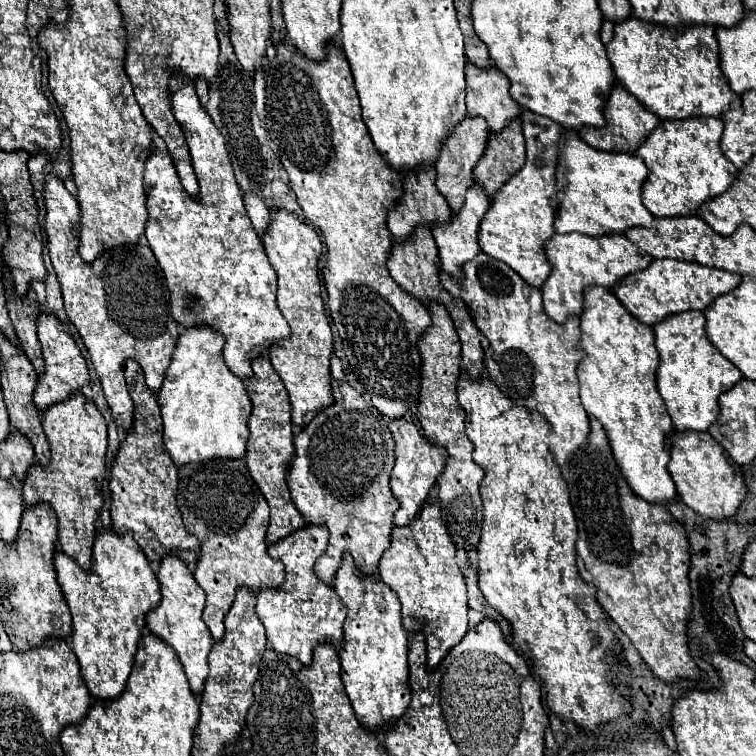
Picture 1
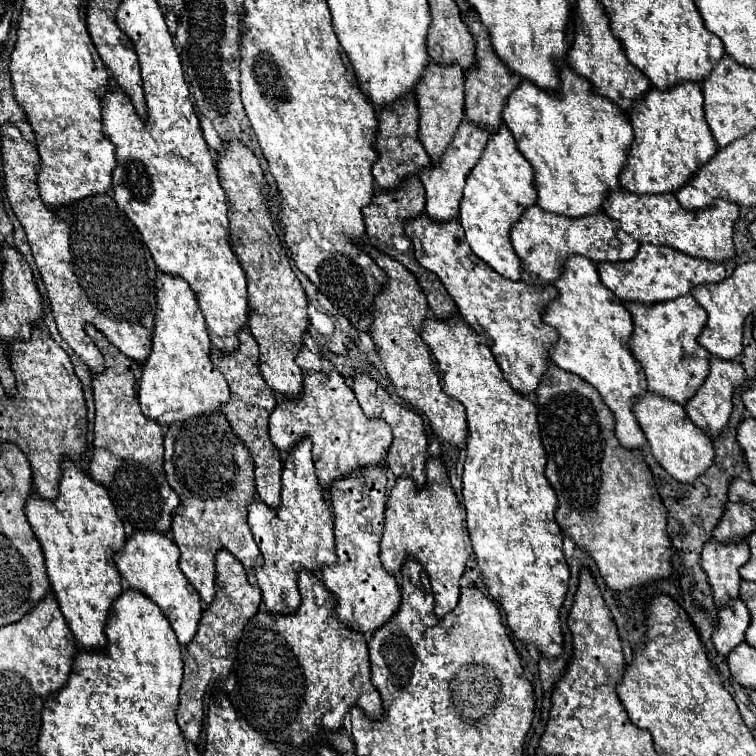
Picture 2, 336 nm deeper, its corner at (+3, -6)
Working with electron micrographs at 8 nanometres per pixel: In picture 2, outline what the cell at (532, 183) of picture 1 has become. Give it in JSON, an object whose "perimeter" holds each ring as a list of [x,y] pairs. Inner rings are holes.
{"perimeter":[[[502,124],[490,136],[478,164],[468,174],[458,216],[472,252],[488,266],[492,266],[498,274],[510,280],[520,280],[520,272],[522,272],[522,262],[516,256],[510,242],[510,228],[514,222],[518,222],[520,214],[526,208],[536,204],[536,198],[538,194],[534,188],[532,166],[518,152],[512,134]]]}

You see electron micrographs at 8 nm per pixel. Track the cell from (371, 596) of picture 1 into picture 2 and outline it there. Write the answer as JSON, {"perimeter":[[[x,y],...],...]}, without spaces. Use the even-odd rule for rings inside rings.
{"perimeter":[[[374,464],[368,468],[356,468],[348,476],[334,480],[332,492],[330,492],[330,502],[332,502],[332,512],[334,512],[334,522],[336,522],[336,554],[338,560],[330,564],[328,568],[322,566],[322,582],[326,588],[334,594],[336,598],[336,614],[342,624],[362,632],[366,638],[372,636],[380,624],[388,622],[398,606],[400,606],[400,588],[396,576],[384,570],[378,554],[380,554],[380,538],[384,530],[384,508],[386,508],[386,490],[388,490],[388,466],[384,464]]]}

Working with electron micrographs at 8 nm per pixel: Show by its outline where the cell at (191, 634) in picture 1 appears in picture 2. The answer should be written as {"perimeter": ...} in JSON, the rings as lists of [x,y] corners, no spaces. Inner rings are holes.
{"perimeter":[[[134,530],[130,536],[126,536],[126,544],[120,552],[116,552],[114,562],[124,582],[130,588],[140,590],[142,594],[146,594],[150,600],[154,600],[160,606],[160,610],[164,612],[164,616],[168,618],[170,626],[174,628],[178,636],[178,642],[184,646],[188,644],[188,640],[192,640],[196,626],[200,622],[202,600],[200,600],[200,594],[194,590],[194,586],[188,582],[188,578],[178,568],[178,558],[180,558],[178,546],[172,538],[168,538],[168,534]]]}

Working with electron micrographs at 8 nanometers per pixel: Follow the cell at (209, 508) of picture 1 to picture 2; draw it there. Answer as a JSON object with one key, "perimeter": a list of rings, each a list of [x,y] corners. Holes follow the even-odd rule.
{"perimeter":[[[222,412],[170,424],[164,436],[164,472],[180,504],[172,518],[172,538],[180,548],[180,570],[202,600],[214,600],[214,556],[220,548],[234,554],[246,568],[262,564],[262,552],[248,526],[248,504],[254,500],[254,460],[244,442],[232,432]]]}

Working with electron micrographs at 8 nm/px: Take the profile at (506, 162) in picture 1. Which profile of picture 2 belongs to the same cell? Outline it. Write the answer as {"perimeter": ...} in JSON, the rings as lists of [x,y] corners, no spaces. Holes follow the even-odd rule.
{"perimeter":[[[468,10],[462,14],[462,22],[468,26],[470,34],[476,38],[476,64],[472,68],[468,68],[464,72],[464,110],[466,110],[466,116],[484,126],[486,130],[490,132],[496,132],[500,122],[502,122],[502,106],[506,104],[510,92],[520,84],[520,76],[516,76],[494,52],[492,48],[492,42],[490,42],[490,36],[488,36],[488,30],[486,26],[480,22],[480,18],[476,16],[474,10]]]}

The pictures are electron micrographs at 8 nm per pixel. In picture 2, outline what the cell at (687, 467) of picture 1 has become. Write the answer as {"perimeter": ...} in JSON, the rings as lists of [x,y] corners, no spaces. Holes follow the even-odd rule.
{"perimeter":[[[646,392],[634,404],[632,412],[650,444],[654,458],[670,476],[674,476],[680,482],[690,482],[690,480],[696,480],[696,476],[700,476],[700,472],[706,472],[712,466],[712,460],[714,460],[712,440],[698,426],[694,426],[692,420],[688,420],[688,416],[680,404],[676,404],[664,396]]]}

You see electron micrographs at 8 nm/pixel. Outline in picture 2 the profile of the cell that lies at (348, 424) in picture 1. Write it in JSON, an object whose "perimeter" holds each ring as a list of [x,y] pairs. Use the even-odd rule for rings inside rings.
{"perimeter":[[[302,346],[296,356],[296,364],[304,374],[304,394],[298,398],[278,398],[268,424],[270,440],[286,452],[298,444],[298,440],[308,436],[314,444],[312,454],[318,480],[324,494],[328,494],[332,482],[340,476],[356,470],[358,466],[384,462],[388,444],[392,442],[392,432],[382,418],[368,418],[362,412],[352,388],[344,382],[334,364],[322,354],[314,354]]]}

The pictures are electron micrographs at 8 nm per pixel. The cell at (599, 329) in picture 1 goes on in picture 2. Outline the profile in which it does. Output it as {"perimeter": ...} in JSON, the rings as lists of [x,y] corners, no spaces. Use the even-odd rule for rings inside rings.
{"perimeter":[[[570,256],[570,260],[564,260],[562,274],[554,286],[558,288],[558,298],[542,312],[544,324],[558,332],[558,342],[550,348],[550,358],[562,370],[578,374],[600,392],[604,404],[614,414],[616,438],[624,448],[642,448],[646,438],[632,414],[632,406],[640,394],[646,392],[646,378],[628,348],[634,330],[630,312],[624,302],[600,282],[596,264],[584,256]]]}

